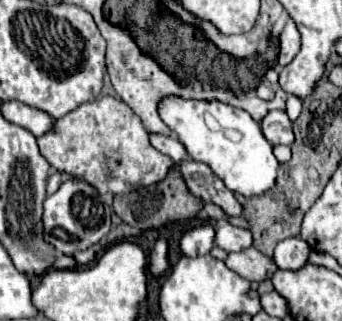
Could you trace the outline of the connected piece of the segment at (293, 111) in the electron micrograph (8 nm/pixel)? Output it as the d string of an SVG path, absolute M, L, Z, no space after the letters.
M288 96L286 102L286 113L292 122L294 122L302 112L302 100L298 96Z

